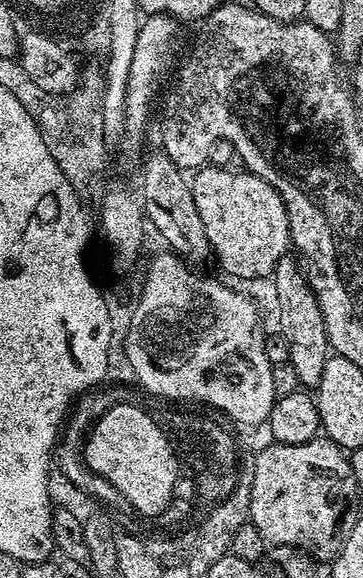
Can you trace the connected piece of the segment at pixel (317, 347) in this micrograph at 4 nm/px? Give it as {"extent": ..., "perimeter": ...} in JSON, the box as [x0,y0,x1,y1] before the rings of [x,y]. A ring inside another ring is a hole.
{"extent":[272,254,332,389],"perimeter":[[[290,254],[280,258],[272,283],[274,296],[278,299],[278,328],[286,339],[286,352],[290,355],[288,363],[295,370],[303,389],[317,389],[320,374],[324,374],[324,366],[331,358],[332,349],[324,326],[324,314],[320,314],[320,306],[316,302],[316,294],[306,281],[301,263]]]}

